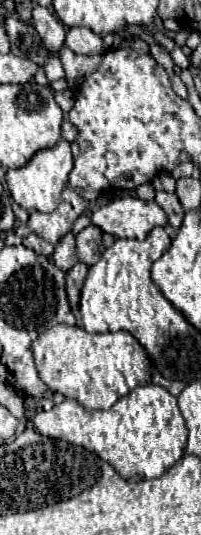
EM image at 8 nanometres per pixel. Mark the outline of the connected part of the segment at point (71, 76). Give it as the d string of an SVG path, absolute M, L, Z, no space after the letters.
M66 45L60 51L60 59L66 71L66 79L70 83L70 89L76 89L80 85L80 81L84 81L84 77L88 77L88 73L94 73L102 61L102 53L98 55L76 55L72 53Z

